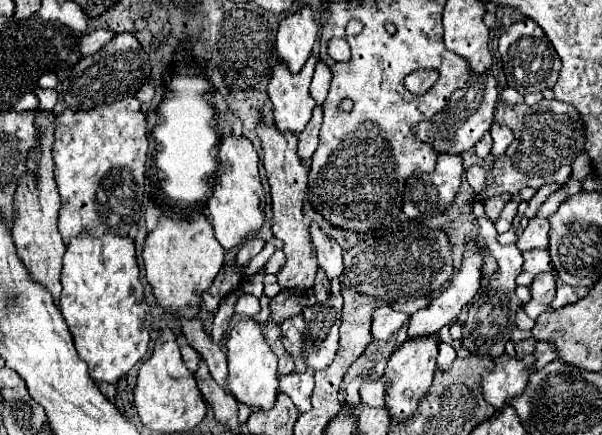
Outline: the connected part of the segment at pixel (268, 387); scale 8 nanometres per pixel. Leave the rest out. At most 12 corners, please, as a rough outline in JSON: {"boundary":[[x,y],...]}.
{"boundary":[[253,320],[235,324],[227,346],[227,392],[269,410],[277,356]]}

